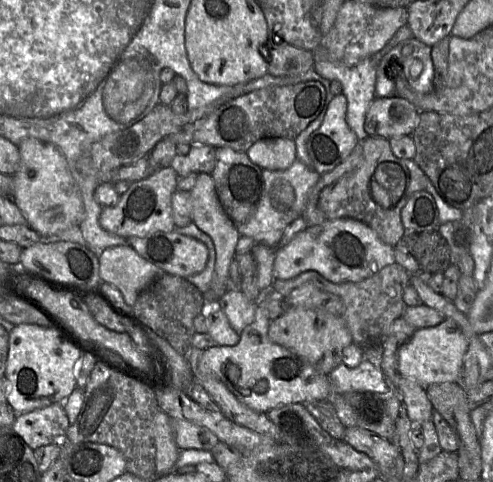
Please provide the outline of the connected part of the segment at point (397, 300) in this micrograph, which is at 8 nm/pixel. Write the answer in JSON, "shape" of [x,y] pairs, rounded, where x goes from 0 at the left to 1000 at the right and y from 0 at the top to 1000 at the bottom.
{"shape":[[[797,546],[734,583],[675,587],[645,564],[627,560],[584,581],[558,579],[552,595],[574,618],[617,589],[633,589],[659,606],[688,614],[700,637],[692,658],[714,695],[716,712],[738,730],[738,720],[746,720],[748,714],[773,714],[787,697],[799,664],[815,656],[824,637],[817,608],[832,591],[834,571],[815,552]]]}

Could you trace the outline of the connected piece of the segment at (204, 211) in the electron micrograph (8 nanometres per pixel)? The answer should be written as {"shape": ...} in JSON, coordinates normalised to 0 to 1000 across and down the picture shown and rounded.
{"shape":[[[402,359],[396,386],[385,396],[389,417],[389,459],[396,467],[420,485],[432,500],[438,519],[438,546],[426,600],[412,608],[416,643],[436,637],[444,620],[465,602],[485,600],[473,595],[465,573],[465,554],[477,535],[479,510],[487,498],[481,469],[456,442],[440,407],[436,380],[428,363]]]}

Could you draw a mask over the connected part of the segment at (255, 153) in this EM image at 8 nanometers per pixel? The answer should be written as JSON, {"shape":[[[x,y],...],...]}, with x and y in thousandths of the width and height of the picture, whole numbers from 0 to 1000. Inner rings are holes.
{"shape":[[[538,286],[515,297],[499,315],[531,353],[578,353],[602,330],[596,288]]]}

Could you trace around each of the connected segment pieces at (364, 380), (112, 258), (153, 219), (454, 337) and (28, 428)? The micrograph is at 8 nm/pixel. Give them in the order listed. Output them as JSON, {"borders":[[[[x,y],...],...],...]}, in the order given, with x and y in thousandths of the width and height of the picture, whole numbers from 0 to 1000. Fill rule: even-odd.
{"borders":[[[[740,743],[722,763],[708,763],[692,753],[665,780],[675,809],[688,817],[787,813],[787,801],[769,757],[759,757]]],[[[264,510],[219,515],[199,539],[205,583],[233,593],[268,641],[280,612],[335,566]]],[[[343,344],[318,353],[300,369],[270,378],[235,427],[209,429],[201,450],[203,469],[254,496],[286,494],[314,481],[351,481],[357,467],[349,448],[347,415],[359,394],[359,373],[357,355]]],[[[901,664],[882,678],[846,683],[836,699],[805,730],[805,768],[864,807],[876,797],[925,795],[933,780],[949,707],[917,664]]],[[[126,836],[34,861],[22,890],[65,934],[73,934],[105,919],[124,919],[140,884],[140,869]]]]}

